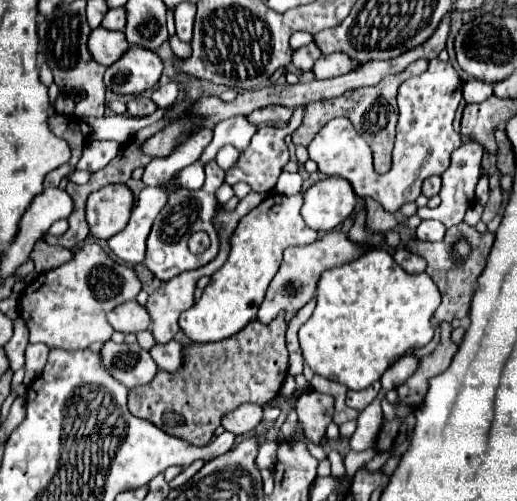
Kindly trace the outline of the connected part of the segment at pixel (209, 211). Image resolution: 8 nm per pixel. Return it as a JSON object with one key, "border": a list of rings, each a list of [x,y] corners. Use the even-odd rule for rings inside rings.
{"border":[[[211,161],[205,167],[205,175],[207,175],[207,179],[205,179],[205,185],[199,189],[199,193],[189,193],[183,189],[181,189],[181,193],[173,193],[173,197],[169,197],[169,205],[165,205],[165,209],[161,211],[161,217],[157,217],[157,221],[153,223],[153,229],[151,229],[149,239],[147,239],[145,265],[161,281],[169,281],[171,277],[175,277],[183,271],[189,271],[189,269],[199,269],[217,257],[219,229],[215,227],[213,219],[219,211],[219,201],[215,197],[215,191],[223,185],[225,173],[217,167],[215,161]],[[195,231],[207,231],[211,237],[209,249],[199,253],[199,255],[191,253],[187,247],[187,241]]]}

